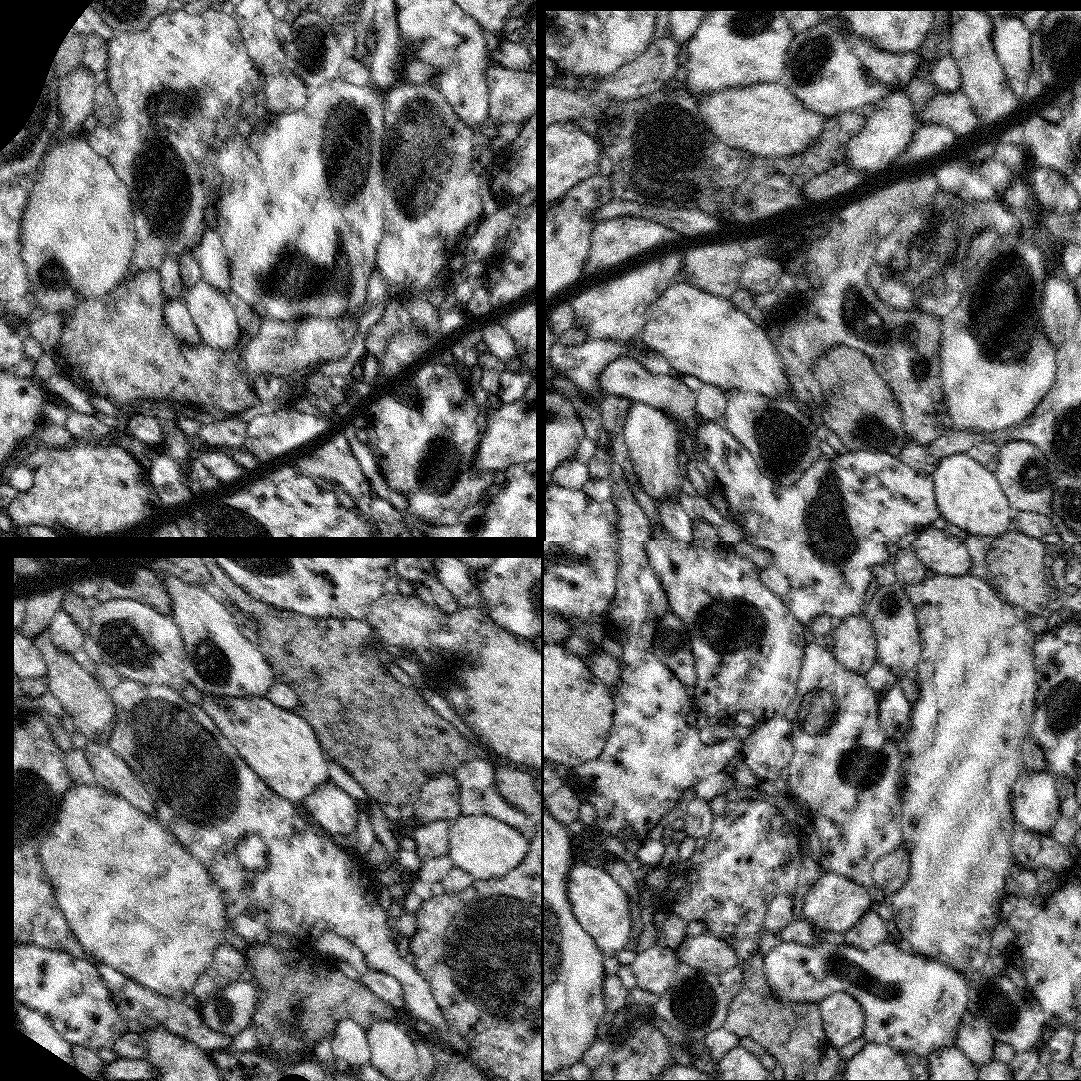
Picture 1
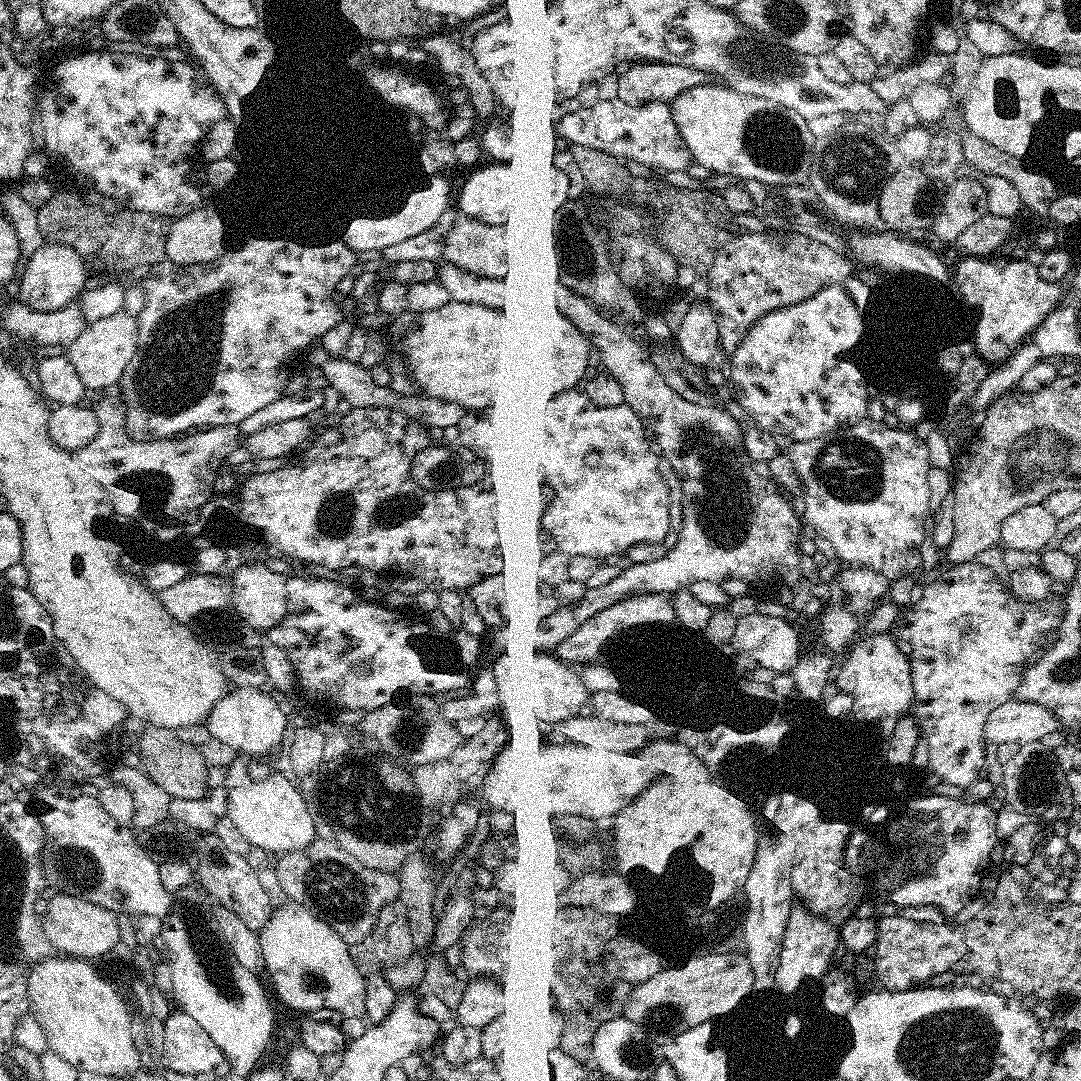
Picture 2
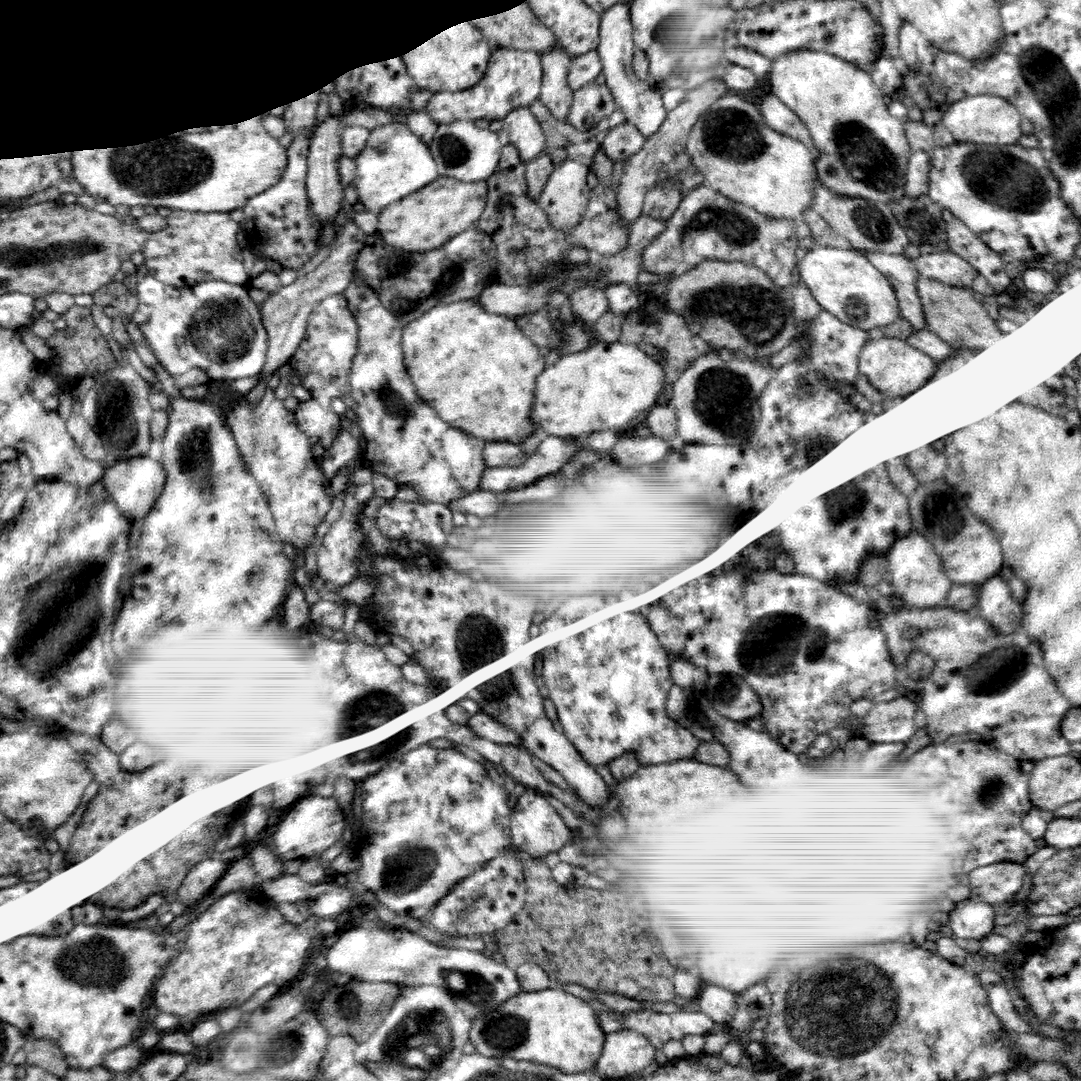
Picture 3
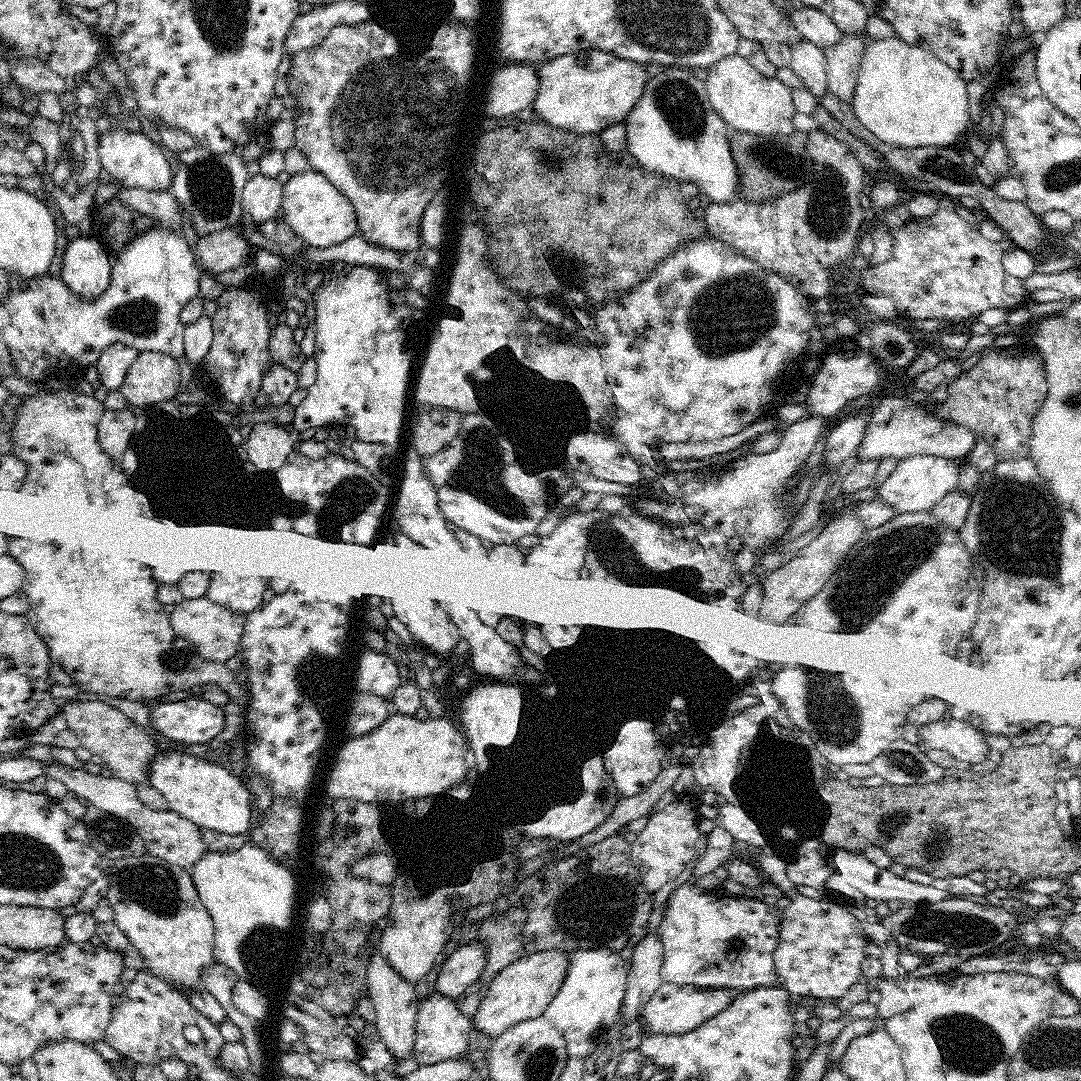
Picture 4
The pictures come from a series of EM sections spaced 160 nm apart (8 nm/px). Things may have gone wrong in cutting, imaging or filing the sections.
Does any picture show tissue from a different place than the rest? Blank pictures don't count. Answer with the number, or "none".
none

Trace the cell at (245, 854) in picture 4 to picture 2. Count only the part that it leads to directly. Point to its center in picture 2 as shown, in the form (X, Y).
(308, 964)

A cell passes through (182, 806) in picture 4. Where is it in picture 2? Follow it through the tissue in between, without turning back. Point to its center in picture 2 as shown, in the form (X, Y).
(269, 812)

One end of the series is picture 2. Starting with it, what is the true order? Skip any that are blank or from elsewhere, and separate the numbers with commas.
2, 3, 1, 4

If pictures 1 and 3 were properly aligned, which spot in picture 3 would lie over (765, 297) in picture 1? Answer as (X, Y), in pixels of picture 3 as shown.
(621, 315)

